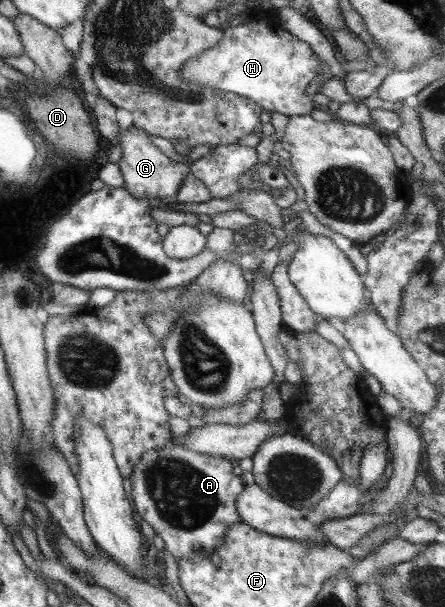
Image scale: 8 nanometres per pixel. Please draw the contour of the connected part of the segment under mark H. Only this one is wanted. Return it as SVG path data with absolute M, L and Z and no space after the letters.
M259 16L257 20L251 20L246 25L225 29L217 44L205 52L201 52L197 60L185 60L185 64L179 70L179 77L183 81L191 81L197 85L207 84L220 91L244 96L255 101L255 104L273 115L275 113L285 114L288 117L309 115L316 105L311 101L311 96L305 95L305 88L315 78L320 59L305 42L297 40L295 36L281 29L276 23L274 23L275 30L269 30L269 22L271 23L271 20L263 20Z

